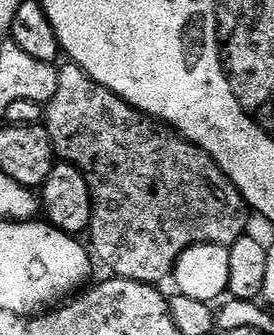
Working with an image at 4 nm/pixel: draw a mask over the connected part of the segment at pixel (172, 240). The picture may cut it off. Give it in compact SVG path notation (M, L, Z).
M66 62L66 65L61 65L58 73L56 94L44 108L44 127L50 136L50 145L54 147L55 157L59 161L76 166L87 176L86 181L90 187L90 200L94 203L94 209L90 215L90 227L88 229L90 240L88 239L88 244L93 255L97 259L99 256L114 271L111 273L115 277L124 280L138 280L142 284L161 285L163 283L161 280L169 281L171 279L175 264L181 260L183 254L192 246L197 244L225 244L229 246L235 244L247 231L246 212L248 213L248 205L245 198L238 192L235 184L218 169L218 163L203 148L198 148L195 144L189 144L177 132L173 130L167 131L165 127L155 123L151 117L142 115L138 109L133 108L128 102L124 102L119 96L112 94L107 88L97 84L84 69L73 62Z

